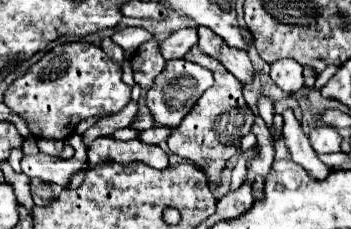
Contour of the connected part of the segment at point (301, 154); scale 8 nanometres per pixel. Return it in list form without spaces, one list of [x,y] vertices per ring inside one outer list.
[[[284,110],[282,118],[284,118],[284,130],[282,130],[282,134],[284,134],[284,142],[286,142],[286,146],[288,146],[290,154],[292,154],[292,160],[296,164],[300,164],[304,170],[308,170],[312,178],[324,180],[324,176],[328,176],[330,168],[318,160],[318,156],[312,150],[308,138],[304,136],[302,126],[296,120],[294,112],[292,110]]]

